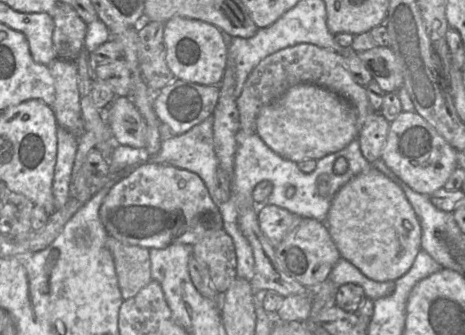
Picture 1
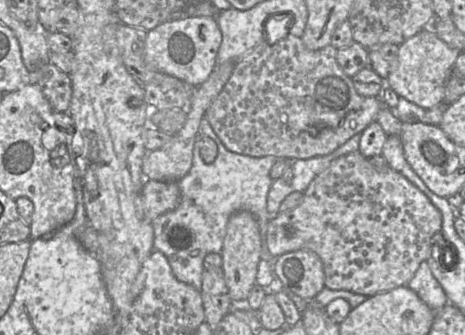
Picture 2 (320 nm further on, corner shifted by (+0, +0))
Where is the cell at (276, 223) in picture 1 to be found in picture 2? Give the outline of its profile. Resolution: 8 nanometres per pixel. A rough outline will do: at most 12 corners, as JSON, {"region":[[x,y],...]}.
{"region":[[356,151],[271,217],[273,258],[302,249],[325,287],[407,285],[440,211]]}

